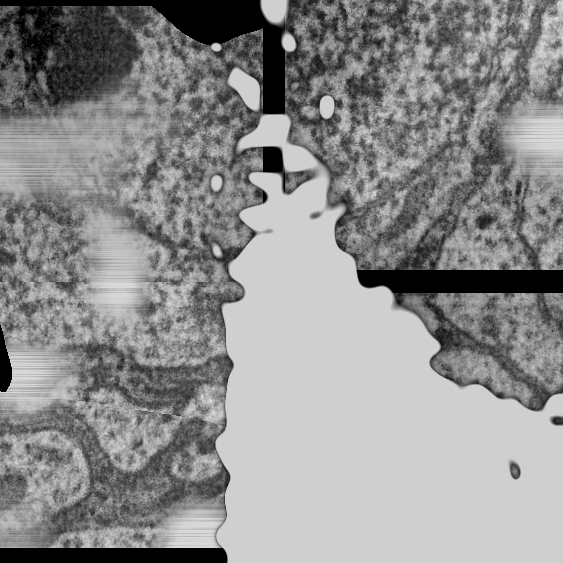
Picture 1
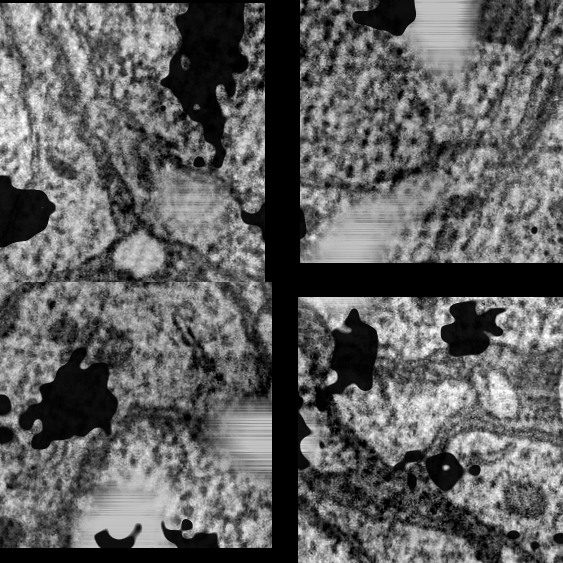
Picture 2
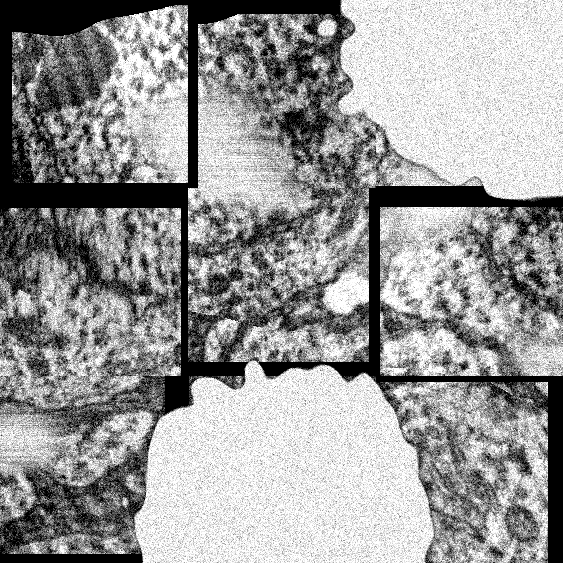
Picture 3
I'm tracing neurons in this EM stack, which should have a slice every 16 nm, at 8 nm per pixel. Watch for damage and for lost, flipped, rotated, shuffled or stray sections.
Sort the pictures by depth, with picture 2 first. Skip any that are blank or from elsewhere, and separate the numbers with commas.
2, 3, 1

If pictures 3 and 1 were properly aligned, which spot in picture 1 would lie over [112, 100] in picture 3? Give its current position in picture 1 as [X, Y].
[133, 96]

